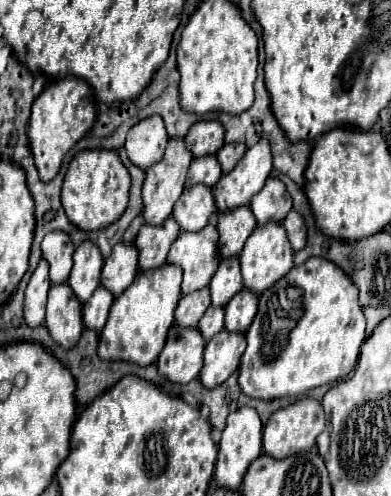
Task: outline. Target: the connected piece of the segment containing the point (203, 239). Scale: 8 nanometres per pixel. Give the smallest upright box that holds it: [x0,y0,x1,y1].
[169,224,219,292]

